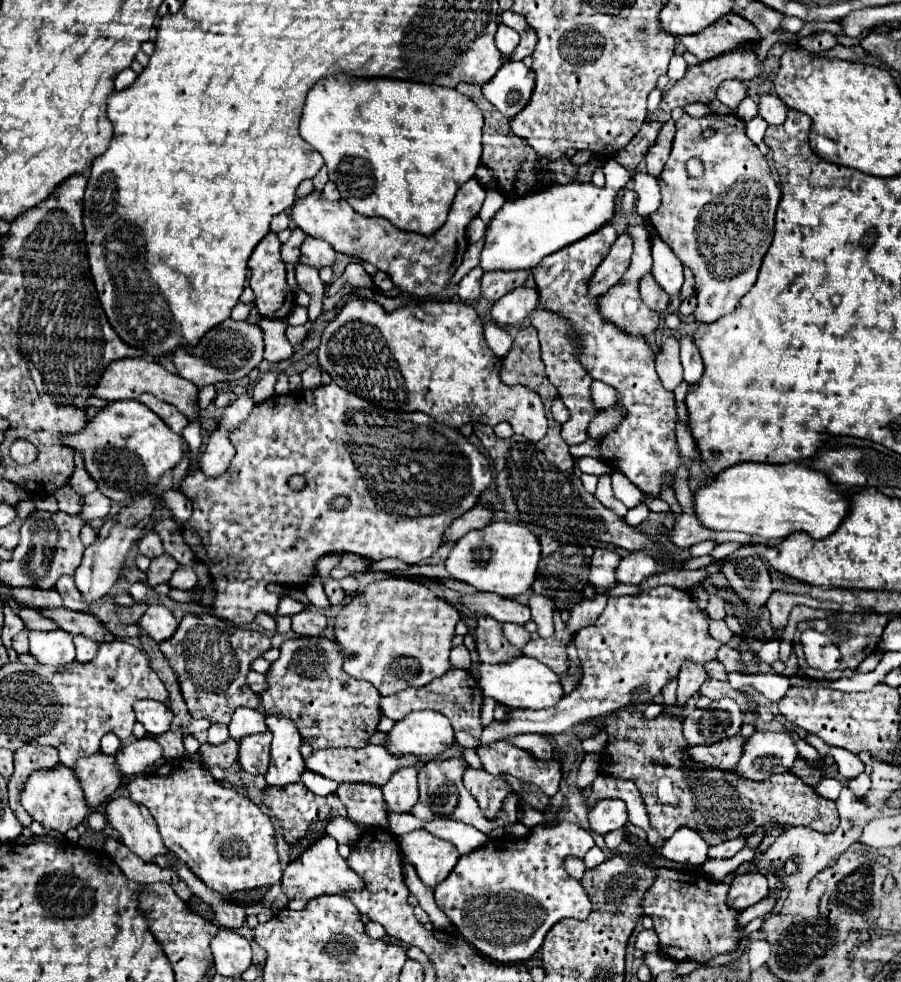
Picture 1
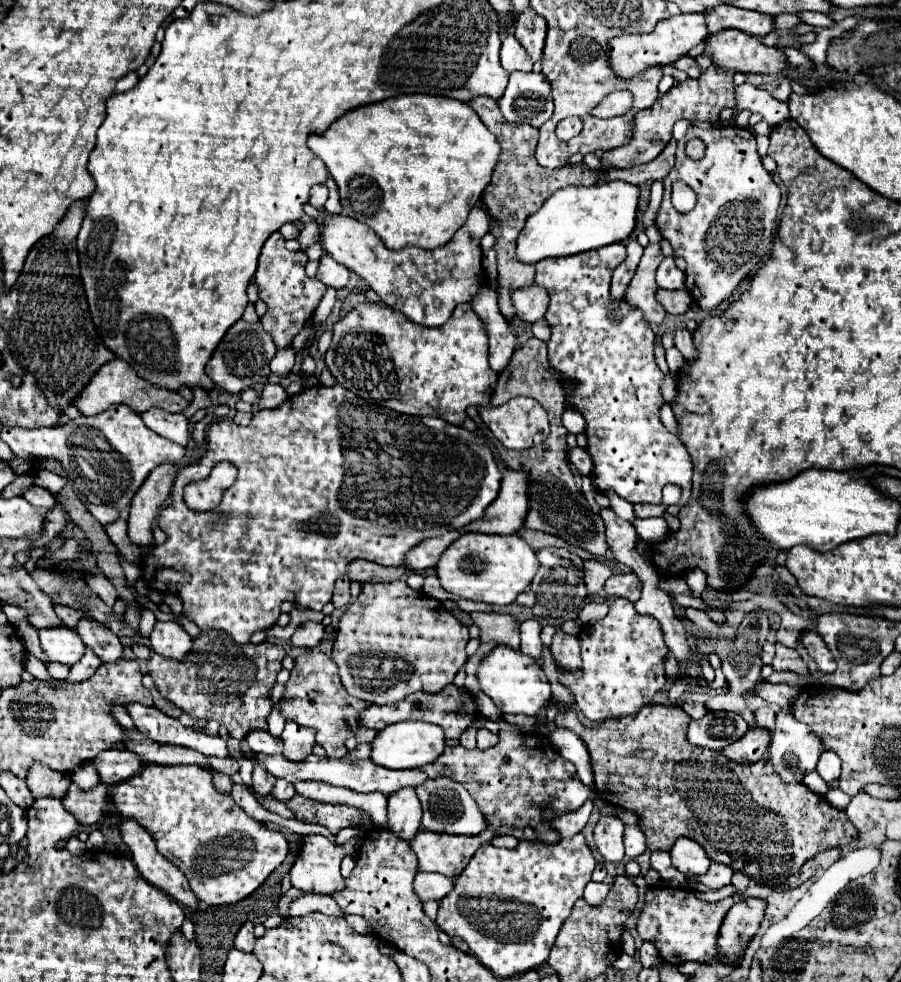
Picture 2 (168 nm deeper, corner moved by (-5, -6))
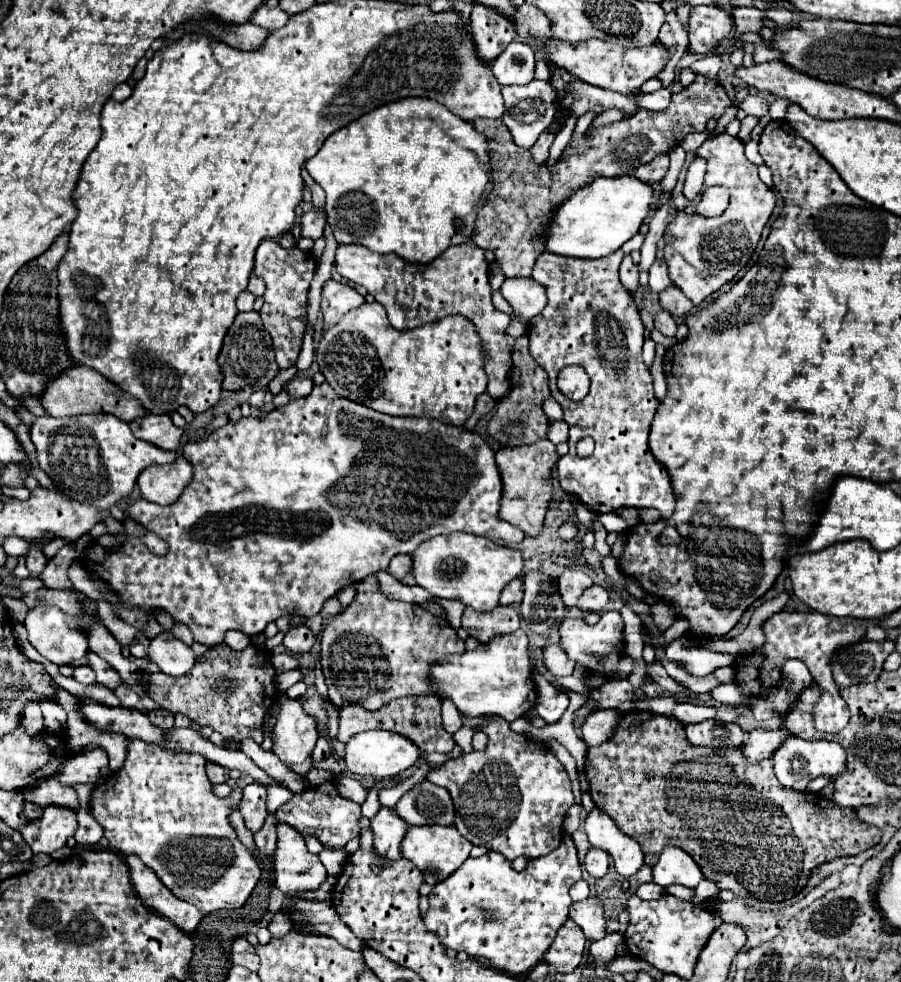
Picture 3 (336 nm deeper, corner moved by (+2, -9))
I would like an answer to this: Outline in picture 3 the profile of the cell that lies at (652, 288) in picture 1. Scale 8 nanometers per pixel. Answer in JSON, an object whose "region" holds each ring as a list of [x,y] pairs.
{"region":[[[674,284],[660,294],[660,306],[662,306],[666,312],[670,312],[672,316],[676,316],[676,318],[688,316],[688,314],[692,312],[692,308],[694,308],[694,304],[692,304],[692,302],[682,294],[682,290],[678,290],[678,286],[674,286]]]}

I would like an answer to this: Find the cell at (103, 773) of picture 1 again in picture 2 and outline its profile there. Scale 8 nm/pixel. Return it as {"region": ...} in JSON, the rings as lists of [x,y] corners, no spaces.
{"region":[[[73,783],[69,793],[63,797],[65,809],[71,815],[75,815],[75,819],[81,825],[85,825],[85,827],[95,825],[105,815],[107,791],[109,791],[109,787],[105,783],[99,783],[91,791],[79,791],[79,787]]]}

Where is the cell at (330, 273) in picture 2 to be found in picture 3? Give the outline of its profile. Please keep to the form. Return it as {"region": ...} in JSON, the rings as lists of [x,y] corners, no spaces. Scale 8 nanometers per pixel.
{"region":[[[326,280],[324,290],[322,290],[322,314],[324,314],[324,332],[334,328],[342,316],[358,306],[364,304],[364,296],[342,282],[336,280]]]}

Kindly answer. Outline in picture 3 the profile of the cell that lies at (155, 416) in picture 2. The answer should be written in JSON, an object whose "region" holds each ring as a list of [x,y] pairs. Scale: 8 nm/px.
{"region":[[[148,414],[130,422],[132,434],[164,450],[176,450],[180,446],[182,428],[174,426],[168,414]]]}

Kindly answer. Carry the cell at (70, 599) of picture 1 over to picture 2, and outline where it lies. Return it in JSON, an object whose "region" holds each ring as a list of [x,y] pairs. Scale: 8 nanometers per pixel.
{"region":[[[81,619],[77,625],[77,633],[103,663],[117,663],[117,659],[123,657],[123,645],[107,625],[91,619]]]}

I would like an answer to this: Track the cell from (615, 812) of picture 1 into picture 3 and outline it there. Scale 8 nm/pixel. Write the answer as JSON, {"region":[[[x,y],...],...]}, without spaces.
{"region":[[[590,848],[584,860],[584,868],[594,876],[594,878],[602,878],[608,870],[608,852],[600,850],[600,848]]]}

